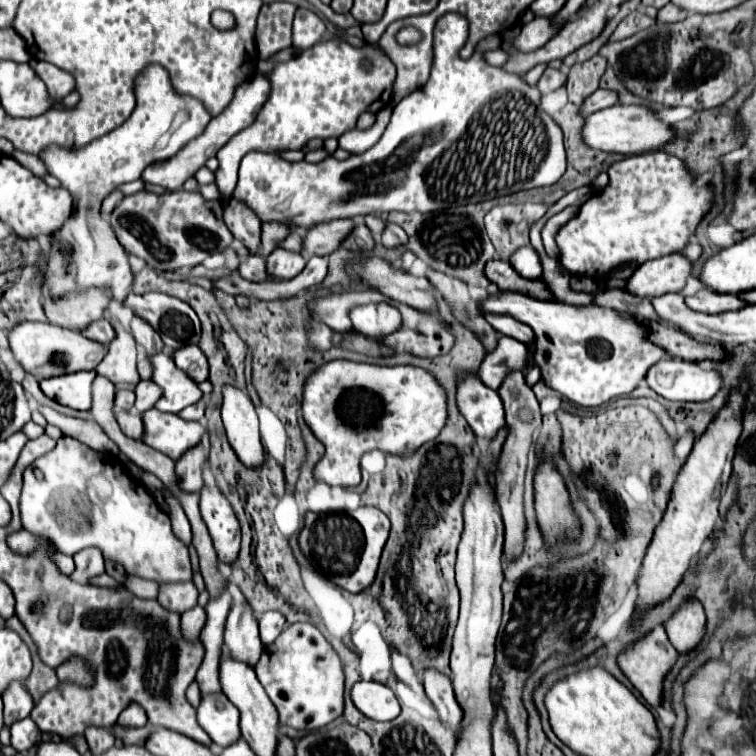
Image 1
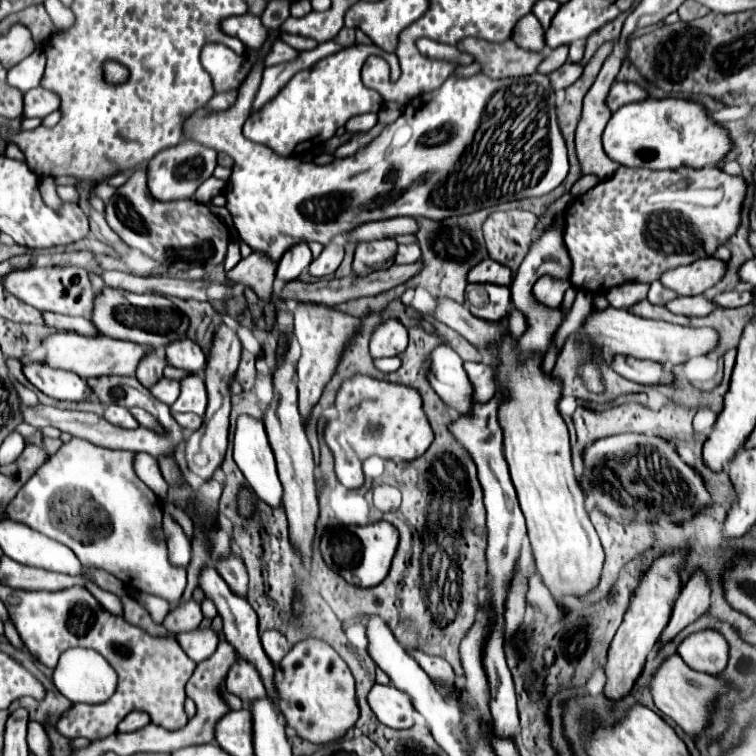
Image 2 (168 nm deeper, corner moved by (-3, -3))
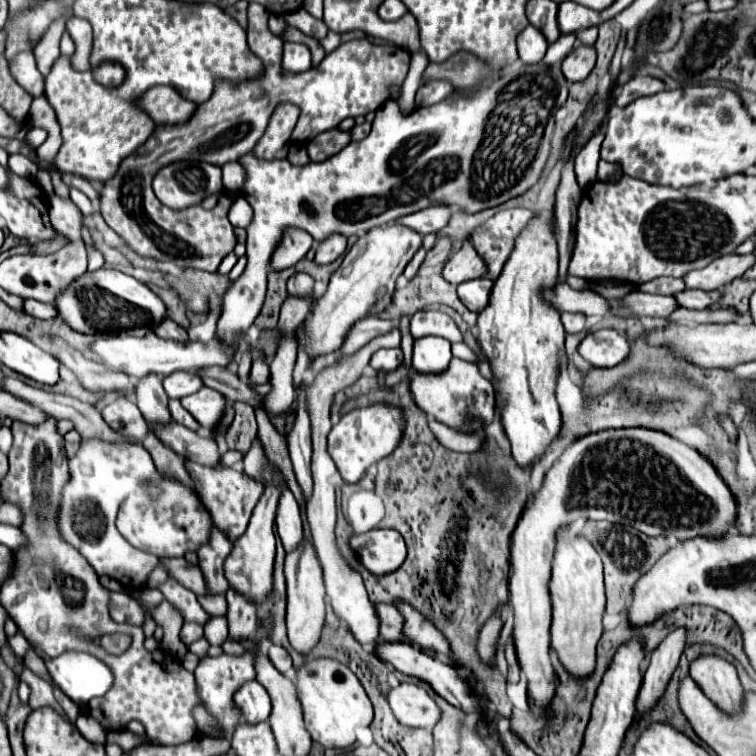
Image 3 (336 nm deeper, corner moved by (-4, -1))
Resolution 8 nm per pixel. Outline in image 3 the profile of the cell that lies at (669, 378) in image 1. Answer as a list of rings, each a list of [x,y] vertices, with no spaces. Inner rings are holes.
[[[599,329],[581,341],[577,351],[595,367],[615,367],[629,355],[629,343],[615,329]]]

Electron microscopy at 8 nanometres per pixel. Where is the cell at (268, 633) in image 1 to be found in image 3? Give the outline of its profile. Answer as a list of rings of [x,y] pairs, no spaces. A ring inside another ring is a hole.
[[[271,645],[269,647],[269,659],[281,673],[289,673],[291,671],[291,657],[281,645]]]

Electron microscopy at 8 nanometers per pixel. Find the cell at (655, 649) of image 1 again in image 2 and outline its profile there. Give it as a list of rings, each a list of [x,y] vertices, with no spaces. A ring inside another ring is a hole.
[[[672,653],[654,671],[654,675],[648,683],[648,689],[652,693],[652,699],[654,699],[656,707],[664,715],[668,715],[684,733],[696,735],[706,725],[706,713],[710,709],[712,699],[716,699],[724,691],[724,681],[720,681],[718,677],[712,677],[712,675],[690,669],[678,653]]]

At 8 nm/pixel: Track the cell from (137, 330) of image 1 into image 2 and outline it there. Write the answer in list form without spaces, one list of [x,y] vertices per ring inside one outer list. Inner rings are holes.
[[[148,349],[144,359],[138,365],[136,377],[138,377],[138,381],[144,387],[150,387],[150,385],[154,385],[162,377],[162,369],[164,367],[166,367],[166,357],[162,353],[154,351],[154,349]]]

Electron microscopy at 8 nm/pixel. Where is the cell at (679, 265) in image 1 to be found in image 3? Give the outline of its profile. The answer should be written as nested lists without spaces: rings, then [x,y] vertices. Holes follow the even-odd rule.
[[[723,255],[717,261],[709,263],[703,269],[697,269],[689,275],[685,275],[687,289],[721,289],[723,285],[731,283],[733,279],[741,277],[747,269],[751,269],[755,263],[755,255]]]

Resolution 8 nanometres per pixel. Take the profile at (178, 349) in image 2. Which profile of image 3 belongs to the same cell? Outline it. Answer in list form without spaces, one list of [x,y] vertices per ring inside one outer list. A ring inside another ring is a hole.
[[[165,319],[161,321],[161,325],[157,325],[157,329],[153,329],[155,335],[163,337],[163,339],[173,339],[173,341],[187,341],[187,331],[183,327],[179,327],[175,321]]]

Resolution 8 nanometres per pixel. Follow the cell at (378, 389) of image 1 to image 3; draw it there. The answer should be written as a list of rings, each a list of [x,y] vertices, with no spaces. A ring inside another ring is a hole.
[[[371,405],[365,409],[355,409],[341,417],[337,425],[331,427],[327,435],[327,451],[335,461],[341,477],[345,483],[357,483],[369,465],[377,463],[379,459],[393,453],[397,441],[403,435],[403,415],[393,405]]]

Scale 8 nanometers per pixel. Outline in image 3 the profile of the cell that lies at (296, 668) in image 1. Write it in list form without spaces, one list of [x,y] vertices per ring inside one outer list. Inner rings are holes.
[[[315,659],[307,661],[295,675],[297,697],[303,705],[305,727],[313,741],[329,749],[347,749],[355,743],[355,729],[369,727],[373,721],[373,705],[357,681],[355,673],[339,661]]]

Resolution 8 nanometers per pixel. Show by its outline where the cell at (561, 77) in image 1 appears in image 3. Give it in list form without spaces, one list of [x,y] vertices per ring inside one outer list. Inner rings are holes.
[[[581,45],[577,49],[573,49],[563,61],[561,61],[561,69],[563,69],[563,75],[569,83],[575,83],[575,81],[583,81],[589,71],[593,69],[595,65],[595,59],[597,59],[597,53],[593,47],[587,47],[587,45]]]

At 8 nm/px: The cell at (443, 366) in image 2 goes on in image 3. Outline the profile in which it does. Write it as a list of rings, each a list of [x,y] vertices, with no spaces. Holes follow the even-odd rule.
[[[421,337],[413,341],[413,367],[419,373],[441,373],[451,361],[451,343],[441,337]]]

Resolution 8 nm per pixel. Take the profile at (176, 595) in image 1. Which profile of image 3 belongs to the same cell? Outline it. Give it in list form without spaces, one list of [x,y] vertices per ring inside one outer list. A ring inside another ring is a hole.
[[[185,623],[183,629],[181,629],[181,641],[185,645],[191,645],[193,641],[201,639],[203,637],[203,627],[197,625],[197,623]]]

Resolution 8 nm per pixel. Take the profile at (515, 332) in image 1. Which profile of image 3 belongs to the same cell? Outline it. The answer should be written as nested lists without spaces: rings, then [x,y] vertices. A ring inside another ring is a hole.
[[[479,277],[473,281],[465,281],[457,287],[457,295],[461,299],[461,303],[469,309],[469,311],[483,311],[487,307],[487,299],[491,295],[491,287],[493,281]]]

